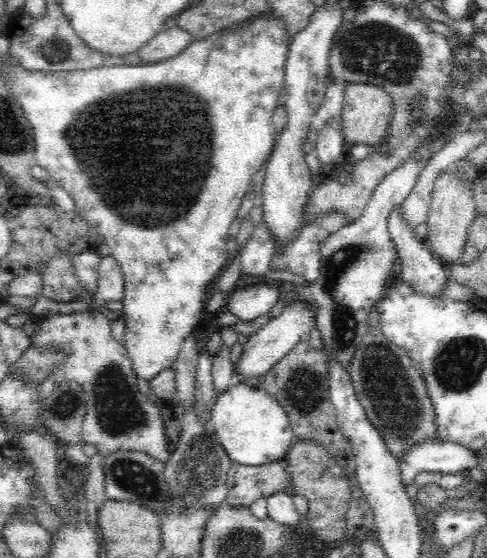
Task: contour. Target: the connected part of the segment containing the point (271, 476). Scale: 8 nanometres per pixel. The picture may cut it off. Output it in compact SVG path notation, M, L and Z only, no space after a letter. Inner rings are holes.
M272 462L261 466L243 466L233 463L228 470L228 504L235 507L249 508L255 500L272 496L276 490L289 490L286 464Z

